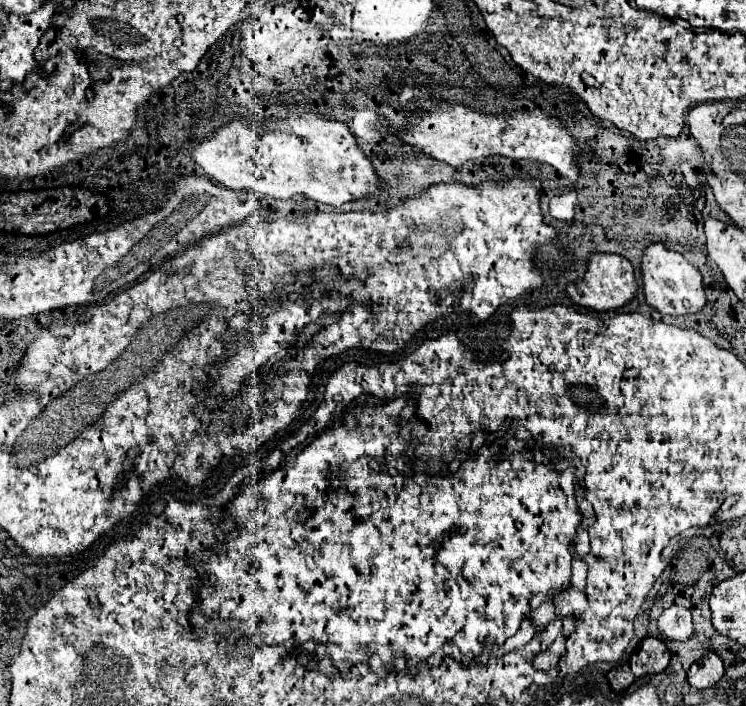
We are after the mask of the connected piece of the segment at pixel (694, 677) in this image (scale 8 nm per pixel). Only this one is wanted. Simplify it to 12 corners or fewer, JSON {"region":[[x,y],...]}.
{"region":[[708,651],[688,671],[696,689],[716,685],[724,675],[724,663]]}

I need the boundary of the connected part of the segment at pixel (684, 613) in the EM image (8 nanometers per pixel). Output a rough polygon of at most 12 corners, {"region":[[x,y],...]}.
{"region":[[668,607],[658,619],[666,639],[694,637],[692,613]]}

